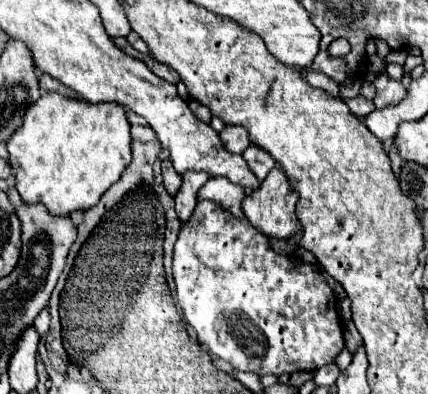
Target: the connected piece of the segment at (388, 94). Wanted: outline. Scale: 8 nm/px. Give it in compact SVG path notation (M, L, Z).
M376 74L372 84L376 86L376 98L374 98L376 108L390 106L394 102L400 102L406 96L406 88L402 86L402 82L392 80L388 74Z

